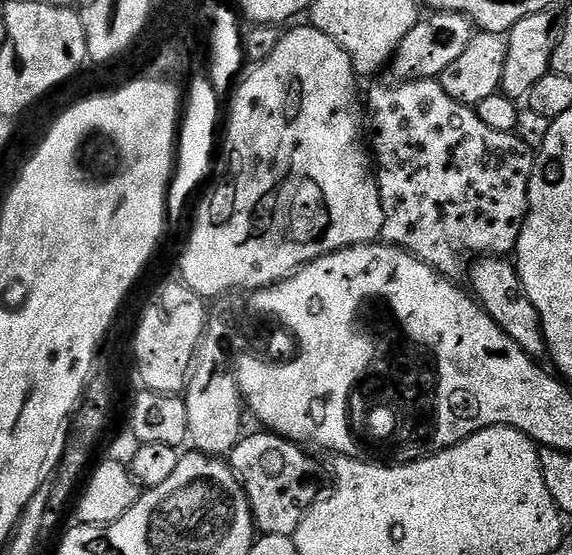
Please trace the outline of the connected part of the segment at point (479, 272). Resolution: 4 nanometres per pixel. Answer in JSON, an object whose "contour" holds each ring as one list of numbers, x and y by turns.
{"contour":[[482,256,473,265,468,270,469,289,478,305,492,316,492,320,496,320,500,328,504,328,508,336,512,336,512,340,516,340,516,344,520,344,520,348,524,348,524,352,528,352,530,358,545,359,547,352,542,321,536,312,536,304,532,304,532,300,528,300,528,292,524,292,515,263,502,256]]}

